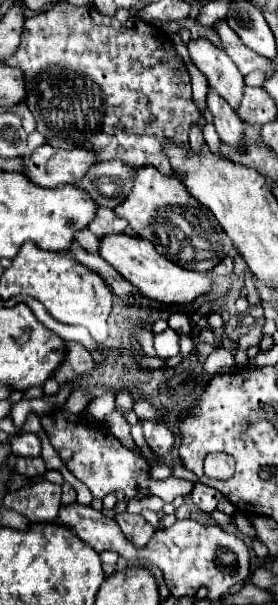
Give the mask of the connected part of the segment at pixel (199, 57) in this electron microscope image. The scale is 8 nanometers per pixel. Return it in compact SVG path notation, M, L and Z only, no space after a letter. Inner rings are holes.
M191 39L189 45L189 55L193 57L193 63L197 65L197 69L207 77L209 85L217 89L217 93L229 103L233 105L233 109L237 109L237 105L241 103L241 93L243 93L243 75L237 69L237 65L233 65L233 61L229 61L227 53L219 47L215 47L209 39Z

